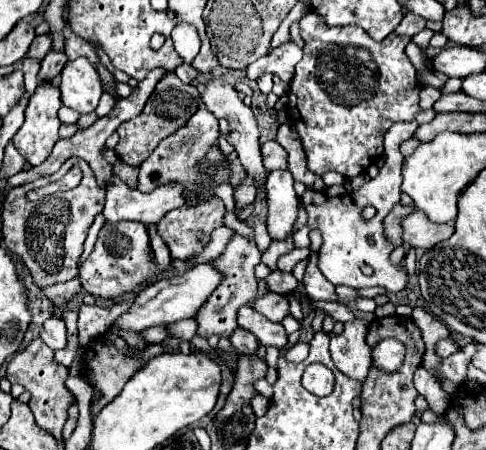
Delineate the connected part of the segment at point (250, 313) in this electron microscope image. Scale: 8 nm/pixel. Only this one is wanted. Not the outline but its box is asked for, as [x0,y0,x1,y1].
[237,305,287,349]

